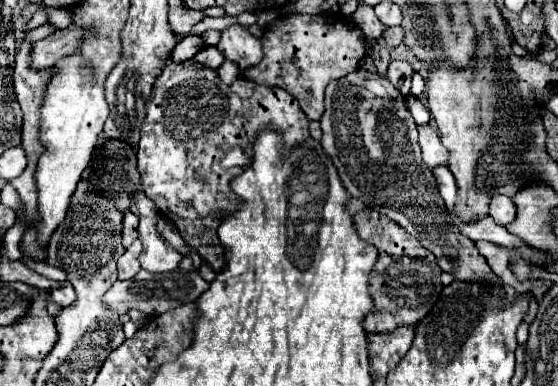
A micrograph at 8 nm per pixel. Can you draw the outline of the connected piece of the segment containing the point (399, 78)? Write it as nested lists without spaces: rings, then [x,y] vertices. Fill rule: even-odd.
[[[392,60],[390,66],[388,66],[388,80],[404,94],[408,96],[410,92],[410,80],[412,80],[412,66],[408,62],[402,62],[402,60]]]

